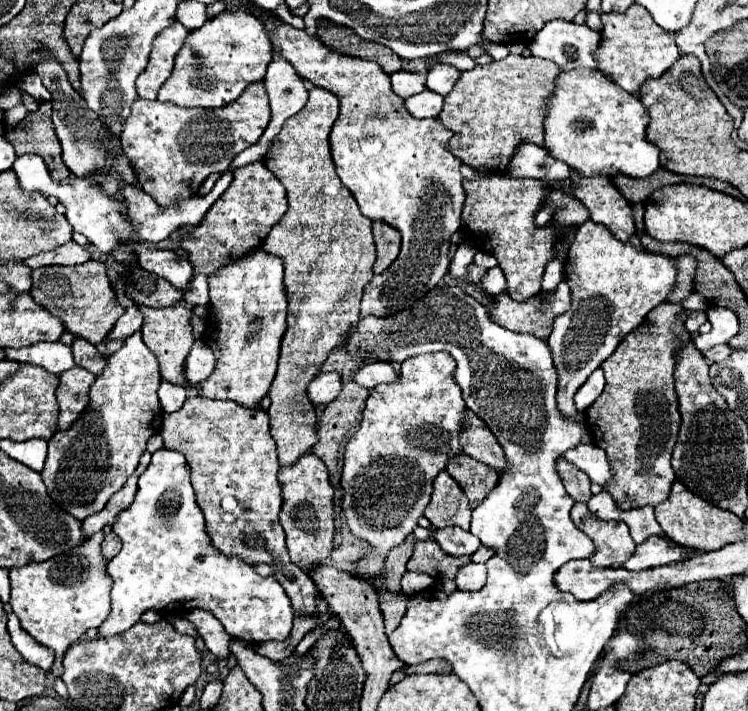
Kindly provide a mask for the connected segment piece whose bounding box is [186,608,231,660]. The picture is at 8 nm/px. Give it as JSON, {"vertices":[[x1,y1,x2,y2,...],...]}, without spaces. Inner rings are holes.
{"vertices":[[200,608,190,610,186,614,186,618,196,626,196,632,204,638,208,650,218,660,228,660,231,636,224,630,224,626,220,626,220,622,212,614,208,614,208,612,200,610]]}

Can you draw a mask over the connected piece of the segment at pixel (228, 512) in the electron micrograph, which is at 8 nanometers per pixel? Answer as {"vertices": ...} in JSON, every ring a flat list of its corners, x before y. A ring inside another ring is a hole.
{"vertices":[[194,396,184,402,184,406,178,412,164,414,162,420,162,430,164,446,170,450,180,450,192,468,192,486,196,490,196,500,198,506,204,512,206,518,206,534,216,550,220,550,226,556,238,556,246,564,268,564,276,572,274,578,280,582,280,586,286,590,292,608,300,616,316,616,318,628,322,628,330,618,332,612,322,612,318,610,316,598,320,596,318,586,314,580,294,566,288,558,286,544,284,544,284,530,280,526,278,514,282,506,282,494,280,494,280,484,278,484,278,456,276,456,276,444,274,438,270,436,270,426,268,426,268,414,264,410,248,410,236,402,230,400,210,400,204,396]]}

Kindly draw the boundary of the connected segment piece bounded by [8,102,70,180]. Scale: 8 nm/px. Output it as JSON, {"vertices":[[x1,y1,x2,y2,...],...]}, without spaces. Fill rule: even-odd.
{"vertices":[[42,102,36,112,30,112,20,124,16,124,8,140,16,148,16,156,38,154,44,158,52,180,64,180,70,176,70,170,62,162,62,150,58,136,52,126,52,104]]}

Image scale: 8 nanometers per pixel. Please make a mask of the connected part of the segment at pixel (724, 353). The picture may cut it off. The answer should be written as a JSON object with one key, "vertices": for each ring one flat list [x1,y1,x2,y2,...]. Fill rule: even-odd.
{"vertices":[[720,344,720,346,714,346,712,350,708,350,708,354,704,354,704,356,712,362,722,362,730,356,730,352,732,352,732,348,728,344]]}

